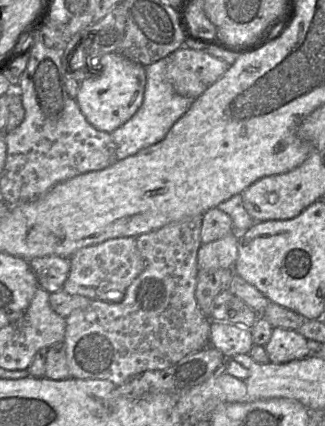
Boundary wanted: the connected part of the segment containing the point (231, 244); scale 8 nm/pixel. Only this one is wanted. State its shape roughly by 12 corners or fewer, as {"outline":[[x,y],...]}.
{"outline":[[230,233],[202,244],[198,270],[233,269],[237,240]]}

